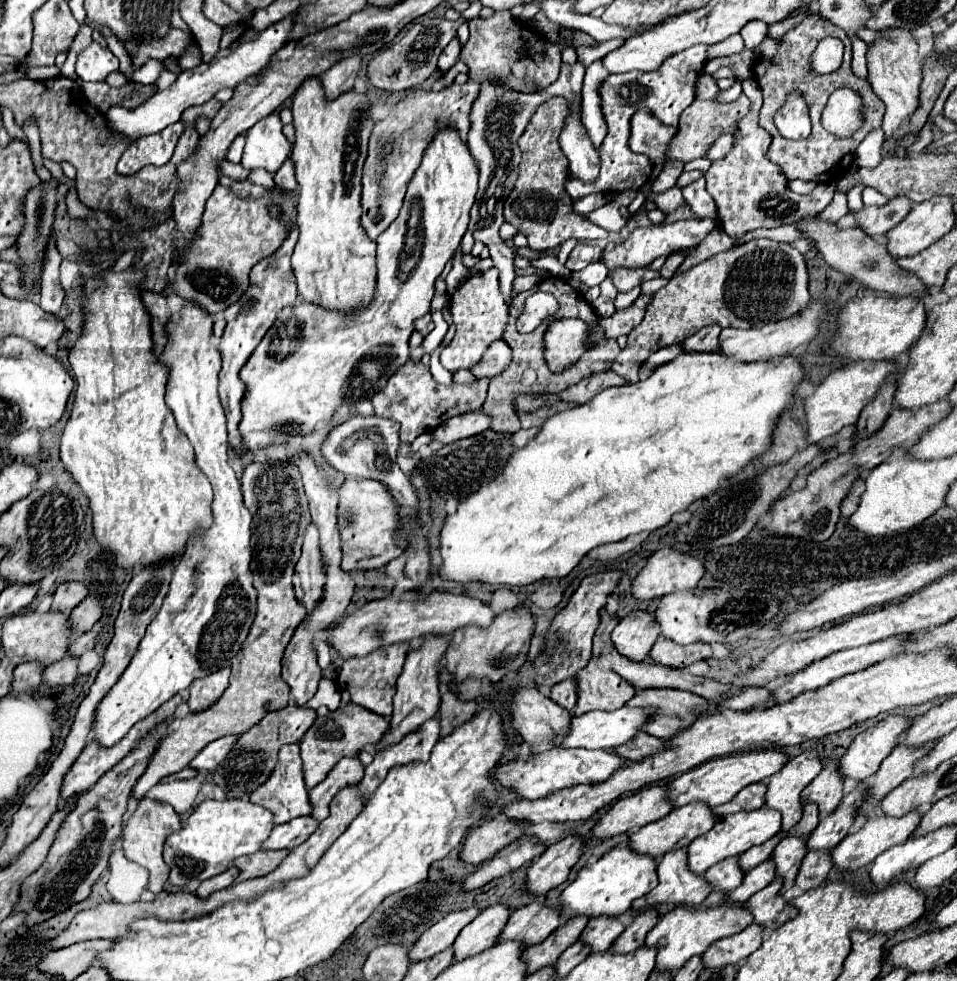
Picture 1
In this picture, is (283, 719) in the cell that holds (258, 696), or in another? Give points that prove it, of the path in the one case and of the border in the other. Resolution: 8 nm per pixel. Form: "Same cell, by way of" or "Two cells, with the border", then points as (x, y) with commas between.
Two cells, with the border (239, 737), (244, 732), (250, 730), (250, 728), (256, 726), (266, 714), (281, 710), (291, 703)

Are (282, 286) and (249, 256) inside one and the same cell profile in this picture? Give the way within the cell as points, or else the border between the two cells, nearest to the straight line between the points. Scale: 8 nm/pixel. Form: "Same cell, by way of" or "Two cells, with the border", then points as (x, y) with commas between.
Two cells, with the border (222, 316), (228, 306), (236, 303), (248, 291), (251, 271), (263, 259), (273, 256), (288, 239), (290, 232), (296, 228)

